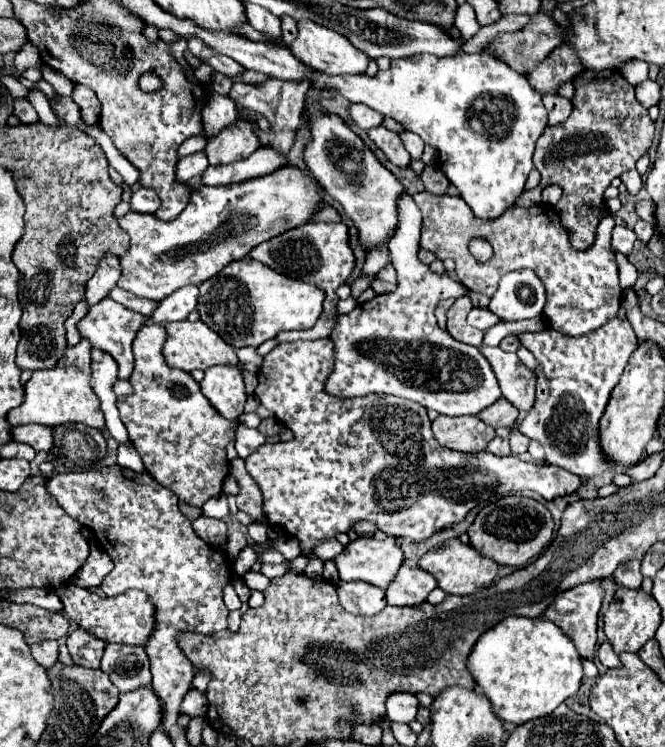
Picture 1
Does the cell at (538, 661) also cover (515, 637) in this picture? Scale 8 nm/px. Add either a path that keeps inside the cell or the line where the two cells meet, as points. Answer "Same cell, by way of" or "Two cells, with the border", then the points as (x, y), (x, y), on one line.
Same cell, by way of (531, 646)

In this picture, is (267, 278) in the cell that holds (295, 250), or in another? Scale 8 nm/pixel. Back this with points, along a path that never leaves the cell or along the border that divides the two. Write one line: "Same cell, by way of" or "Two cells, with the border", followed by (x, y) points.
Two cells, with the border (249, 257), (294, 280), (301, 280), (302, 282), (319, 286), (322, 290), (326, 291), (325, 298)

